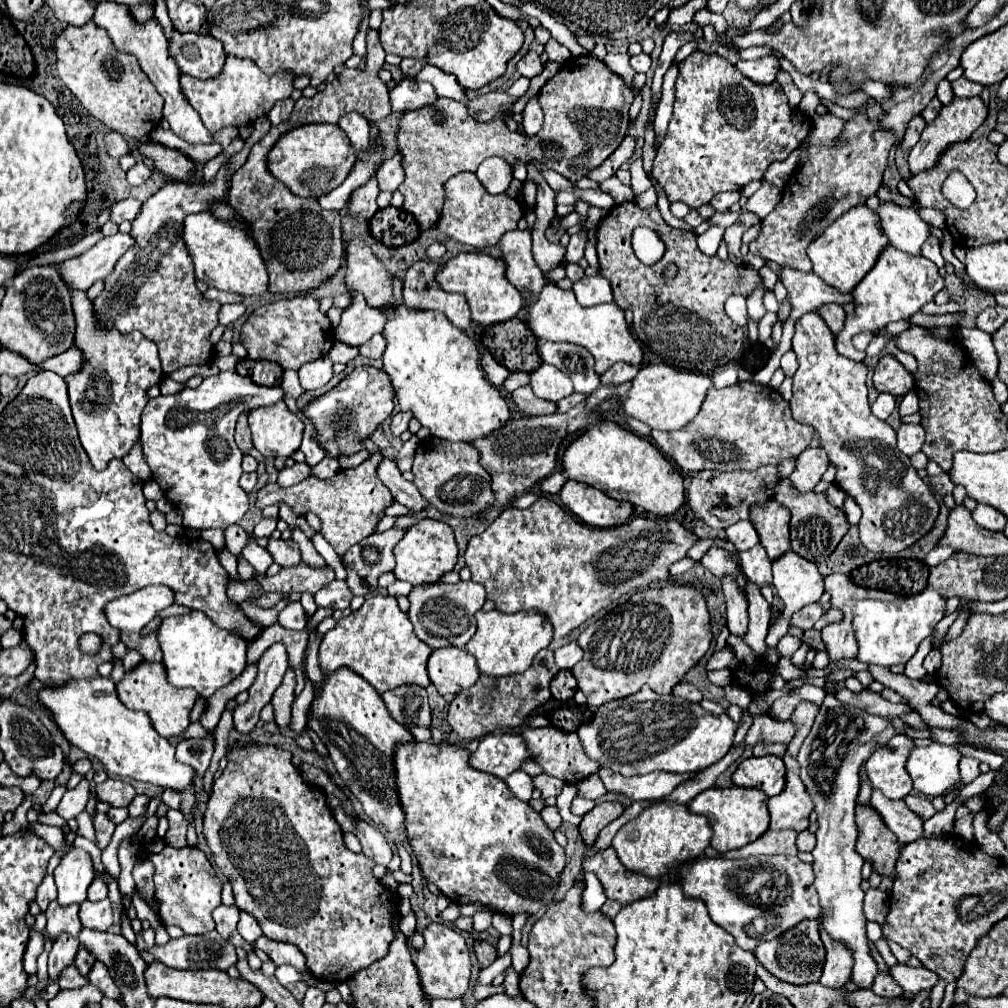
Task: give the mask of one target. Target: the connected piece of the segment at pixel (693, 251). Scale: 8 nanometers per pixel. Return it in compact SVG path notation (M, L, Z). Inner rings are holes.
M623 202L617 204L609 210L609 214L599 222L599 272L603 278L607 278L611 282L613 288L613 296L615 296L615 304L619 308L631 308L633 310L633 334L647 346L649 352L653 352L655 356L659 356L665 364L687 370L687 372L703 372L703 374L711 374L717 368L729 364L743 348L743 340L745 340L745 330L739 328L727 314L725 314L725 300L731 294L743 294L749 296L751 290L761 284L761 276L749 268L737 268L731 262L721 262L717 256L705 256L701 254L701 250L697 248L697 236L693 232L685 232L685 230L675 230L669 228L665 224L665 220L659 214L657 206L651 208L639 208L635 202ZM637 226L647 226L659 232L659 236L663 238L667 250L661 262L653 264L653 266L645 266L641 264L633 250L631 250L631 232ZM669 264L677 266L677 276L675 278L667 278L665 276L665 268Z

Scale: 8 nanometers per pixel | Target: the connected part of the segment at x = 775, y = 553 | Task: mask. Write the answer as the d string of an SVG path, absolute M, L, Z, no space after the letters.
M777 500L755 504L751 508L749 520L755 526L771 562L789 552L789 512L787 508L783 508L783 504L779 504Z

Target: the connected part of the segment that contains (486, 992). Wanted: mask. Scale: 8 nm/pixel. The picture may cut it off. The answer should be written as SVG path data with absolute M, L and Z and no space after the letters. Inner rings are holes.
M477 986L475 988L475 998L477 1000L485 1000L485 998L489 998L489 996L493 996L493 994L499 994L499 992L503 992L505 990L505 986Z

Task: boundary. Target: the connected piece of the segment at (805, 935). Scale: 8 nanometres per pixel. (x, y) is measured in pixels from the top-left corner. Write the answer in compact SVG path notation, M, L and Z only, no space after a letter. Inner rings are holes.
M803 920L795 928L789 928L783 932L783 936L777 936L771 942L763 942L753 950L755 958L761 962L763 968L767 968L773 976L777 976L783 982L789 984L809 984L819 982L821 970L825 964L825 946L819 938L819 922L817 920Z

